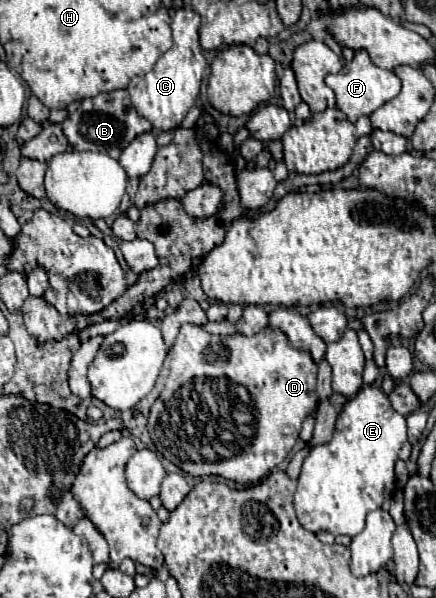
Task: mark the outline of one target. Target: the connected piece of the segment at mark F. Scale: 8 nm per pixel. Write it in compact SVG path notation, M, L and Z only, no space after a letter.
M356 50L352 62L346 62L338 74L326 76L326 84L334 90L336 104L350 118L350 122L356 122L358 116L370 116L376 108L400 92L400 78L392 70L376 66L366 50Z

